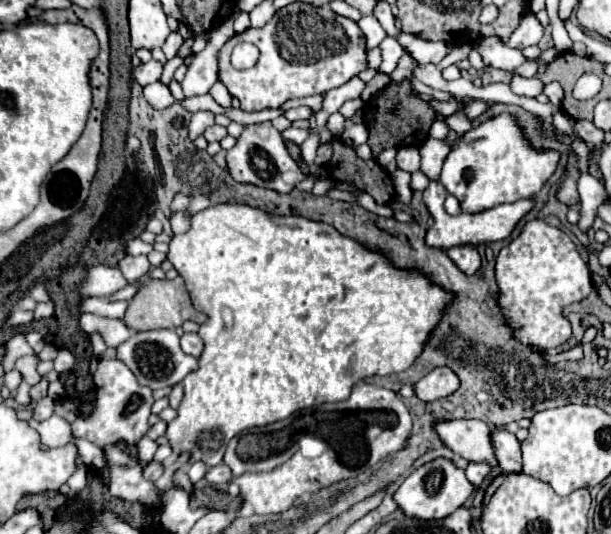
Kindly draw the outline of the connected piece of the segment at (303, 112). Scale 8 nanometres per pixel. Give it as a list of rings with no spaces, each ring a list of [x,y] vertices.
[[[299,106],[299,108],[291,108],[291,110],[287,110],[283,116],[287,118],[287,120],[301,120],[301,118],[311,118],[311,108],[309,106]]]

